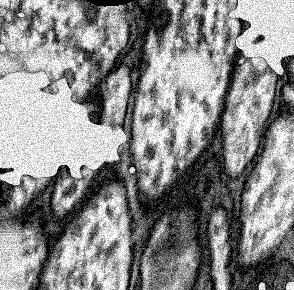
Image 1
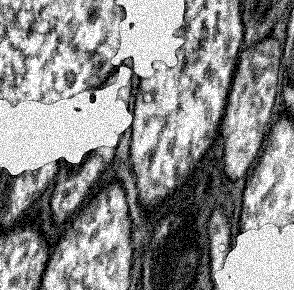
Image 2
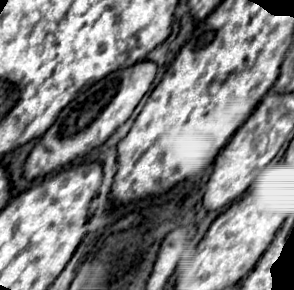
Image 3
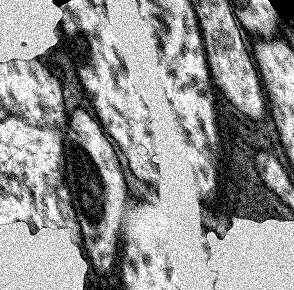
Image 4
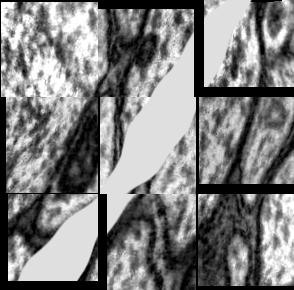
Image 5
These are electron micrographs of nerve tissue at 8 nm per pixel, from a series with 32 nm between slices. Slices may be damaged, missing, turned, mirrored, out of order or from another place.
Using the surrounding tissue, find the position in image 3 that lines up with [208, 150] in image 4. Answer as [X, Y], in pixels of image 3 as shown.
[155, 184]

